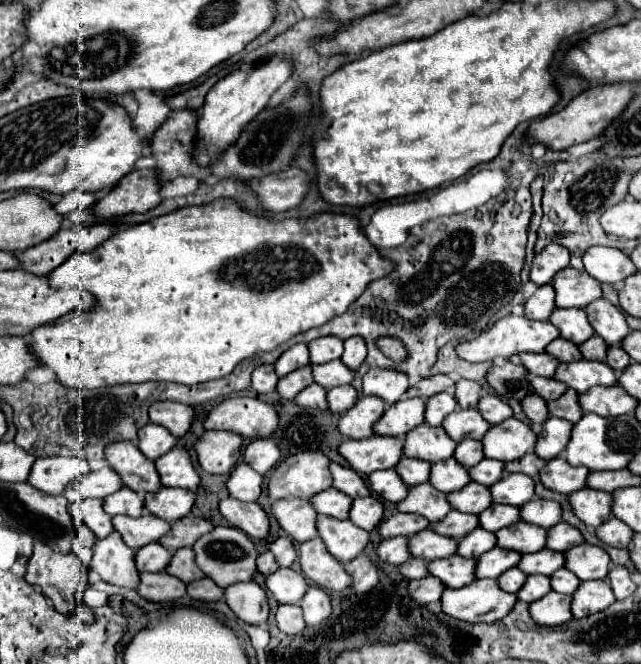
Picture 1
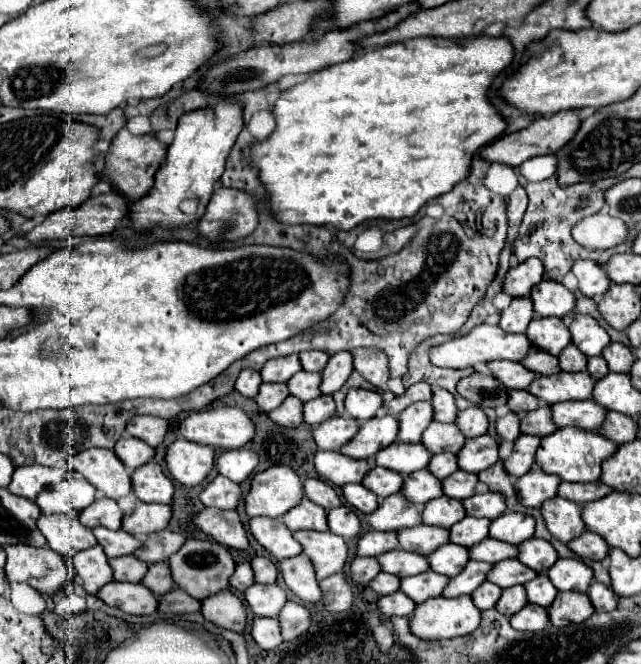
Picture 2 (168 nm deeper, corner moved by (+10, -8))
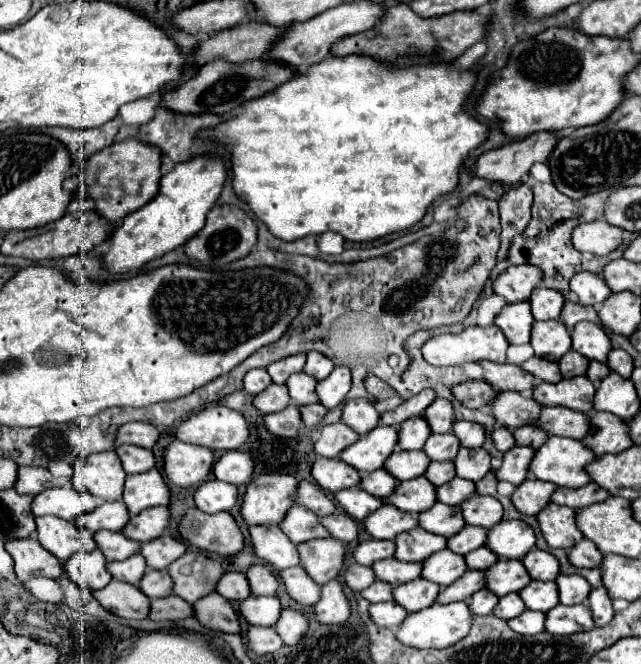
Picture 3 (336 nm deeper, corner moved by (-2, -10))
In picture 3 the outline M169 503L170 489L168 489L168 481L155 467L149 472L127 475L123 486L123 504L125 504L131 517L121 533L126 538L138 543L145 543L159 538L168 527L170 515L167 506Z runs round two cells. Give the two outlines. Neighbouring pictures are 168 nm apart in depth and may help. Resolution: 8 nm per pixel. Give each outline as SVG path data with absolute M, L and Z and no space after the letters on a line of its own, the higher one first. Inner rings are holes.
M155 467L142 474L127 475L123 486L123 504L129 515L136 515L146 508L168 506L170 489L168 481Z
M167 506L146 508L139 514L131 515L121 533L138 543L149 542L166 532L169 519Z

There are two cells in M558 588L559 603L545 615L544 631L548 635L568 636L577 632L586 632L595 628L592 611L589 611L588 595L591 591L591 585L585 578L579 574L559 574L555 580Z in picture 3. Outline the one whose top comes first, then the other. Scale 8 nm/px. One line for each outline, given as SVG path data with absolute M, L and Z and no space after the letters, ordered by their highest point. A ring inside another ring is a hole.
M559 574L555 580L558 588L559 603L563 606L575 606L588 603L591 585L579 574Z
M558 603L545 615L544 631L548 635L568 636L595 628L589 605L563 606Z

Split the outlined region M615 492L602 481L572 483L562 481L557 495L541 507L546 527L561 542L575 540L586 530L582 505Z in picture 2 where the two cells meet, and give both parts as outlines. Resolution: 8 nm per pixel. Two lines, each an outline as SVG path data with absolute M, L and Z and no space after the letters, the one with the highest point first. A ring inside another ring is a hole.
M562 481L560 487L558 487L558 496L573 500L577 504L584 505L587 502L599 500L615 492L612 487L607 486L602 481L596 481L592 483L572 483Z
M556 495L541 507L546 527L561 542L575 540L586 530L582 515L582 505Z

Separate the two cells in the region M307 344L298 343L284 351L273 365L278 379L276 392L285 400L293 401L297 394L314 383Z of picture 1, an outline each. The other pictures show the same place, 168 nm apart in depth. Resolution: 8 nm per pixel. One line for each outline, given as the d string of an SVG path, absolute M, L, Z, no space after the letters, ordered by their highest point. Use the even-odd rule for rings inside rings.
M298 343L284 351L273 365L279 378L311 364L307 344Z
M308 365L279 378L275 390L285 400L293 401L301 390L304 390L312 383L314 383L314 379L311 374L310 366Z

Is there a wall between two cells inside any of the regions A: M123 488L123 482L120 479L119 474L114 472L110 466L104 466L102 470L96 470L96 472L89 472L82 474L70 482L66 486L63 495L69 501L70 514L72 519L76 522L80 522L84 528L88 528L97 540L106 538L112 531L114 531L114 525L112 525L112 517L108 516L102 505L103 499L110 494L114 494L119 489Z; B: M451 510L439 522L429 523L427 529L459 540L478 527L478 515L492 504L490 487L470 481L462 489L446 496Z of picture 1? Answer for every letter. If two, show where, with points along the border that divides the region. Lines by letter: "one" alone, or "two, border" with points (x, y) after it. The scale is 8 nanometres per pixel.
A: two, border (102, 500), (97, 497), (85, 497), (77, 502), (69, 503)
B: two, border (451, 509), (454, 508), (477, 515)

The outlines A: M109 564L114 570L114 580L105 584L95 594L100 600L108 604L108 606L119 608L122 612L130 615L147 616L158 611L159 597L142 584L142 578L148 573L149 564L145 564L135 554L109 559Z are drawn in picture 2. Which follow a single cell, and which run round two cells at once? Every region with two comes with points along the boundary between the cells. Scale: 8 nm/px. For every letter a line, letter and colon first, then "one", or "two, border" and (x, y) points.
A: two, border (114, 580), (128, 581), (141, 581)

